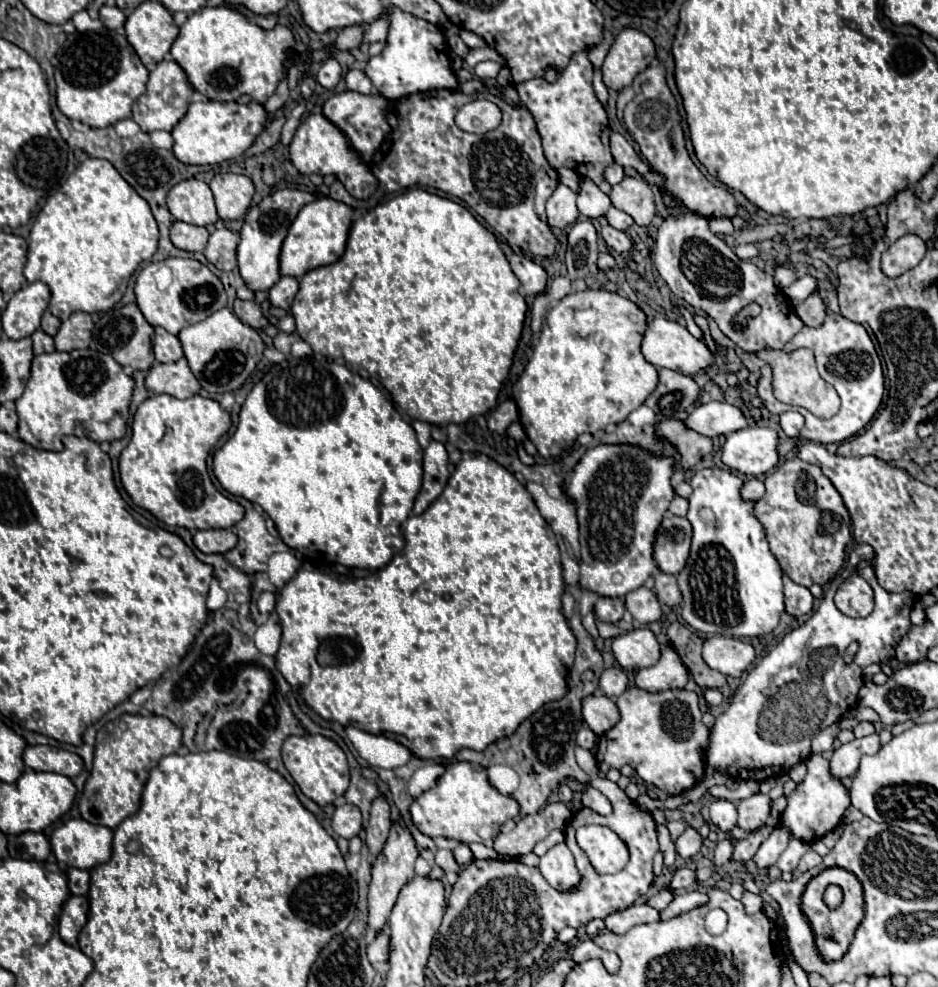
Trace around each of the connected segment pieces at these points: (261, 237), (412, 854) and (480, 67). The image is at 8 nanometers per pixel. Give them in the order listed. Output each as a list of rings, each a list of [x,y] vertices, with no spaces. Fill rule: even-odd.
[[[277,190],[263,198],[257,206],[253,206],[243,222],[241,228],[241,242],[237,246],[237,262],[239,274],[245,280],[247,288],[253,292],[269,290],[279,278],[279,250],[281,242],[287,236],[287,228],[291,226],[293,218],[297,216],[299,208],[307,202],[313,202],[315,196],[301,190]]]
[[[393,824],[391,826],[391,834],[385,842],[385,848],[383,852],[375,858],[373,862],[373,870],[371,870],[371,884],[369,884],[369,894],[367,894],[367,910],[369,910],[369,920],[367,920],[367,928],[373,930],[375,934],[383,932],[385,924],[387,924],[387,918],[397,902],[397,896],[399,896],[399,890],[413,880],[413,864],[417,860],[417,848],[415,848],[415,842],[411,838],[411,834],[399,826],[399,824]]]
[[[479,62],[475,68],[473,68],[473,72],[475,72],[475,76],[479,76],[481,80],[485,80],[485,78],[497,78],[497,74],[501,72],[501,64],[499,62]]]

